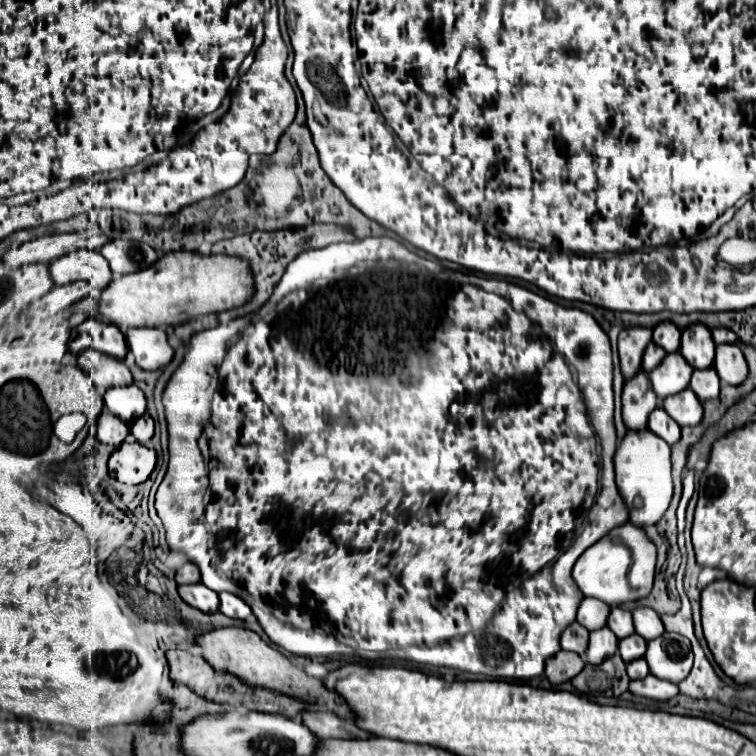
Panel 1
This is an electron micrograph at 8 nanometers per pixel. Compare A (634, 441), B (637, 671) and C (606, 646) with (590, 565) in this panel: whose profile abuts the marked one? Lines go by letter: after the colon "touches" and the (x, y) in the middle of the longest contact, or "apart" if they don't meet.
A: touches (635, 525)
B: apart
C: apart

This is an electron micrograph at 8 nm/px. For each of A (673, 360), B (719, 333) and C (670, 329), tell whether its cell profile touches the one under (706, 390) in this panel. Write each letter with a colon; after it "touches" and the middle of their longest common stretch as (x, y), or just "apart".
A: touches (690, 377)
B: apart
C: apart

